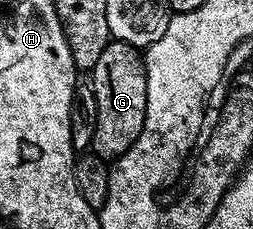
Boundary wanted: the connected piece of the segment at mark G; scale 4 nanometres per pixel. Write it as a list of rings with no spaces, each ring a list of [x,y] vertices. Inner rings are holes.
[[[109,40],[106,51],[90,71],[94,99],[98,99],[98,127],[94,127],[91,152],[98,157],[115,159],[138,139],[146,119],[146,67],[144,54],[125,41]]]

